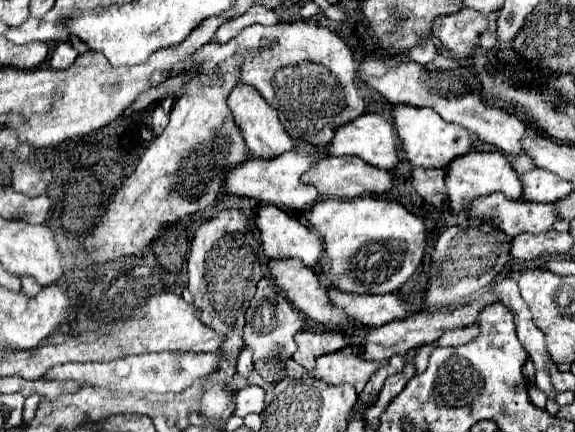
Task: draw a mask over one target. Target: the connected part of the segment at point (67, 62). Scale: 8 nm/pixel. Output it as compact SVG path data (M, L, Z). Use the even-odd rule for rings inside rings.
M66 41L58 43L58 47L54 49L54 53L50 57L50 69L54 69L54 71L68 69L76 57L78 57L78 53L70 43L66 43Z

